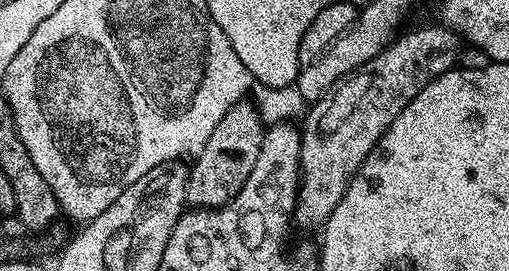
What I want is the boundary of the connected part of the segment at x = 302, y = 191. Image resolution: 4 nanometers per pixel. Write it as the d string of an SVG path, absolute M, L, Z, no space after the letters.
M422 25L405 33L395 36L380 55L368 59L359 69L353 69L309 106L310 114L308 109L306 122L300 125L302 175L292 218L297 228L299 225L302 229L321 230L325 226L332 211L336 211L336 203L344 199L358 168L376 148L396 115L400 115L432 79L459 64L460 38L447 25Z

